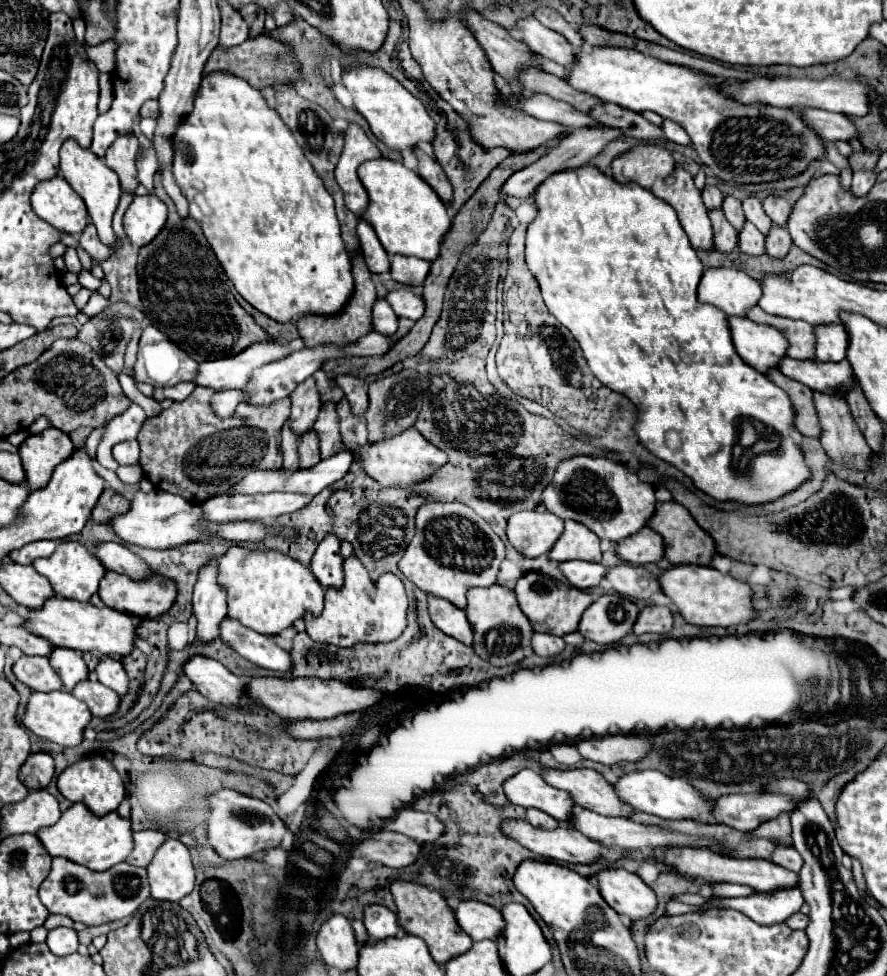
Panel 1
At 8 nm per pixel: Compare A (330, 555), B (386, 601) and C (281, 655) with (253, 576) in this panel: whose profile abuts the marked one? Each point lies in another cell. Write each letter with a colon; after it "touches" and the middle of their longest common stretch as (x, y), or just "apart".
A: touches (316, 577)
B: touches (322, 607)
C: touches (245, 626)

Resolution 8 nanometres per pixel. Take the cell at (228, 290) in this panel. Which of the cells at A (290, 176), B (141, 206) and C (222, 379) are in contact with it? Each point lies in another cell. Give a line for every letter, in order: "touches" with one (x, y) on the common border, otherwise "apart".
A: touches (212, 250)
B: touches (164, 221)
C: touches (236, 353)

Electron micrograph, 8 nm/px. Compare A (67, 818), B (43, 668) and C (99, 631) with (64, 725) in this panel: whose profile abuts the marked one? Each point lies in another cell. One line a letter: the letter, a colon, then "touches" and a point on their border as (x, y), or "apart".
A: apart
B: touches (48, 691)
C: apart

